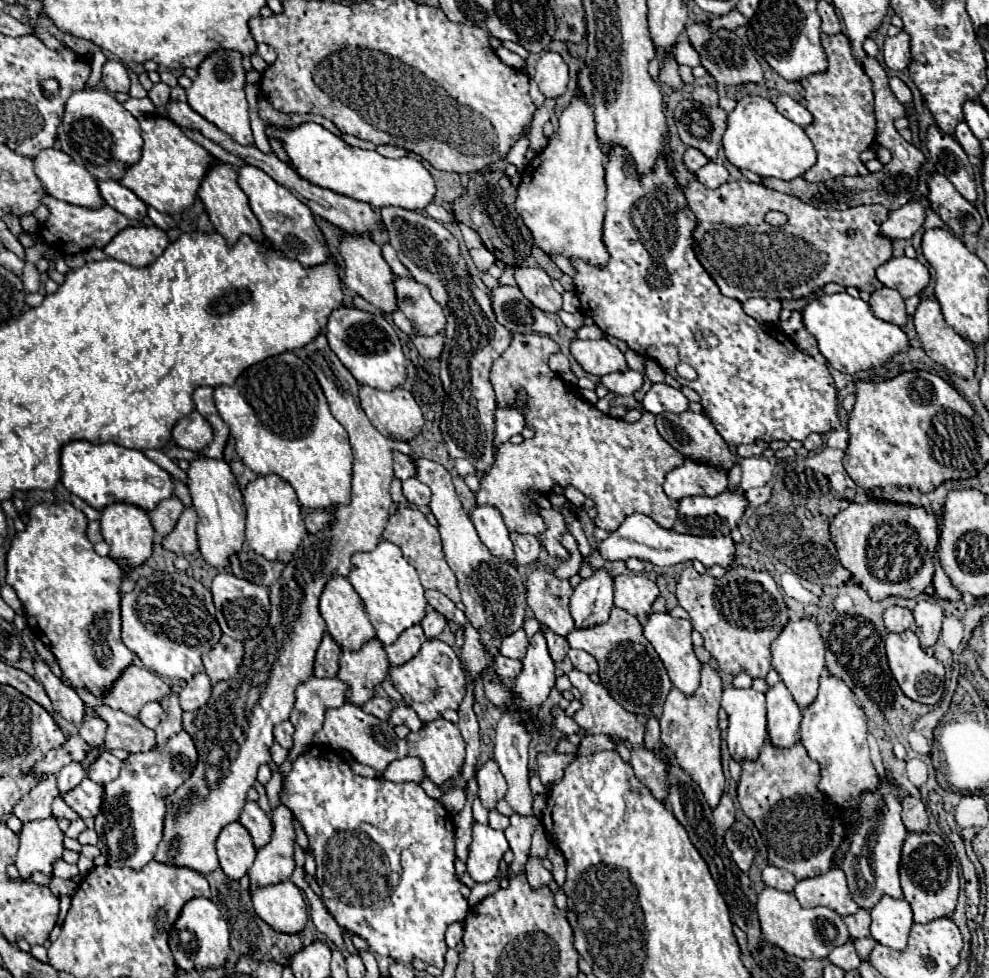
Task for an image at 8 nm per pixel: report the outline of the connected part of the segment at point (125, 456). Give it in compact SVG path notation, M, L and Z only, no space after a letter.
M84 440L70 442L62 448L62 484L68 492L82 498L96 510L122 502L152 512L164 498L174 496L174 478L152 462L142 450L118 446L114 442L90 444Z

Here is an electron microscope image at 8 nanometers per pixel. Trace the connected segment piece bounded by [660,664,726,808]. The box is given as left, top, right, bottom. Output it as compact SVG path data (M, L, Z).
M708 664L702 666L702 682L694 696L686 698L678 688L672 688L664 704L664 714L660 718L660 742L672 750L678 766L690 774L690 778L700 786L710 808L716 808L724 788L726 778L720 764L720 728L718 728L718 708L720 708L722 684L716 670Z

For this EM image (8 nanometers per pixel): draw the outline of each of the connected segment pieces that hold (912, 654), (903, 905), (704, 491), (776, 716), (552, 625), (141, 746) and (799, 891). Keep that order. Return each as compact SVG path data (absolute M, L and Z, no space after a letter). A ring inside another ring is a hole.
M906 630L900 634L888 634L884 646L886 646L886 658L888 658L890 672L894 680L898 682L898 686L902 688L902 692L910 700L916 700L920 704L928 704L928 706L938 704L944 692L944 666L934 656L930 656L928 652L920 648L918 636L912 630Z
M884 896L870 912L872 924L870 924L870 936L892 950L902 952L908 944L908 934L912 928L912 910L908 908L908 902L892 900L890 896Z
M686 460L680 468L668 472L664 480L664 494L672 500L686 496L718 496L726 490L728 476L712 466Z
M776 684L766 692L766 730L768 740L776 748L790 748L798 740L802 710L798 704L788 696L788 688L784 684Z
M536 568L526 580L526 590L534 618L554 634L566 638L574 630L572 616L568 612L568 600L574 592L570 582L558 580L544 568Z
M108 706L94 708L98 716L108 724L106 728L106 748L108 750L128 750L128 752L148 752L156 746L154 732L146 728L138 718L128 716L124 712L116 712Z
M830 868L826 874L800 880L794 886L794 896L798 898L802 908L826 906L840 916L856 914L858 910L856 902L848 896L846 876L844 872L840 872L840 868Z

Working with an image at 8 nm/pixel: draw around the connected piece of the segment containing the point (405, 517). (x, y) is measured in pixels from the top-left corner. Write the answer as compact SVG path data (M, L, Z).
M398 508L390 516L382 538L396 544L402 550L406 562L412 564L418 570L418 576L420 576L420 582L422 582L424 588L438 590L438 592L446 594L452 602L460 602L460 590L456 586L456 576L450 570L450 566L444 558L444 552L442 552L440 532L426 520L426 516L420 510L416 510L416 508Z

